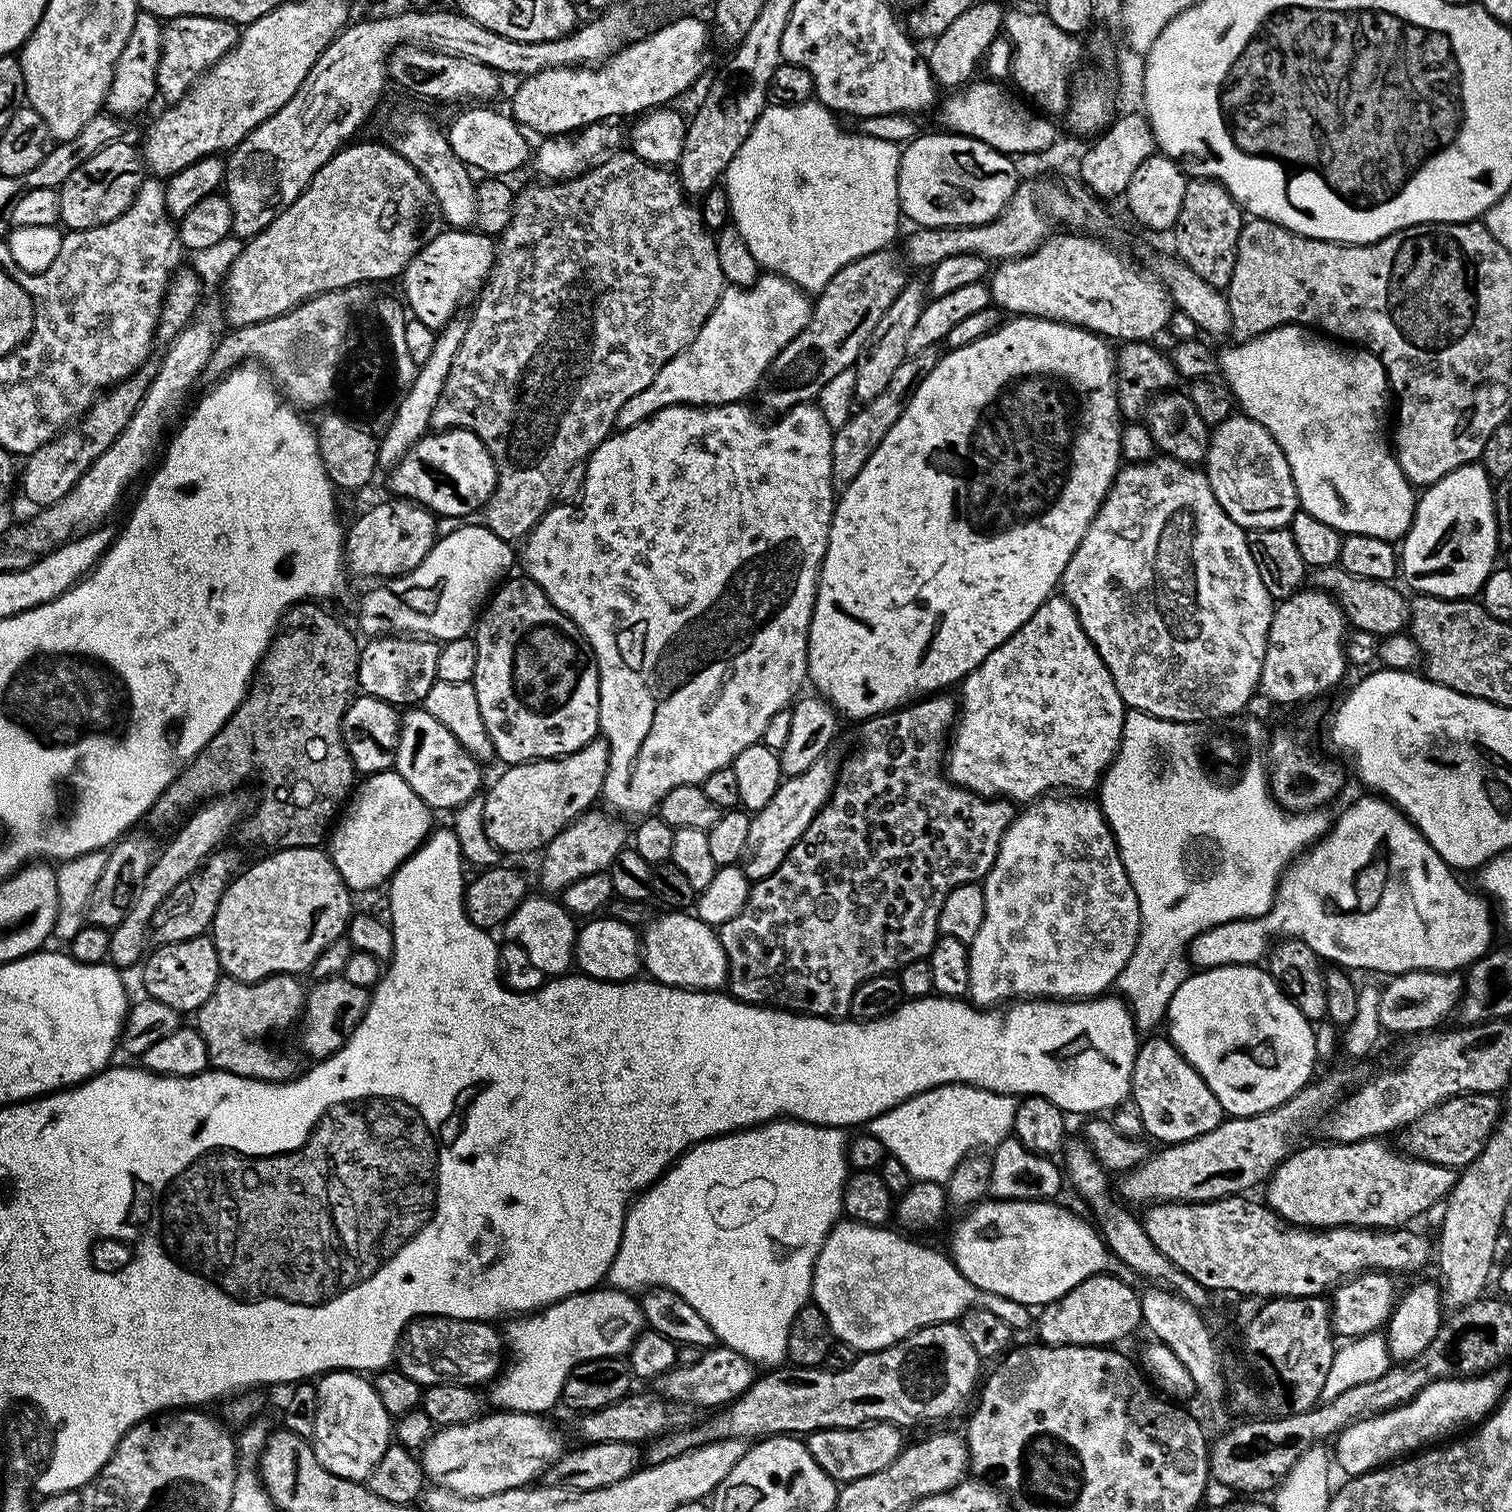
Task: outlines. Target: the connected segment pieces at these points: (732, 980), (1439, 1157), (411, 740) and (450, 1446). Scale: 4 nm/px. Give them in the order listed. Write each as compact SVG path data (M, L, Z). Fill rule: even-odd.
M933 694L903 708L897 708L894 712L873 716L859 725L860 749L844 765L839 765L836 782L832 785L828 801L820 809L814 822L806 826L806 834L802 834L802 838L794 842L790 854L782 858L782 866L778 866L774 874L755 881L749 887L746 906L742 906L739 914L730 918L730 922L719 925L718 935L722 942L722 950L726 950L728 963L726 988L737 1000L747 1004L772 1005L806 1016L844 1018L849 1015L850 998L854 998L854 990L858 990L862 982L878 974L899 973L902 966L928 957L940 931L938 914L942 914L942 902L946 902L946 894L950 894L950 890L963 884L983 881L994 866L1000 853L1002 838L1014 819L1013 801L978 796L948 779L945 772L946 745L957 720L957 701L953 697L951 700L948 694Z
M1469 1092L1463 1096L1451 1096L1403 1129L1398 1136L1399 1147L1418 1160L1457 1170L1464 1169L1482 1153L1500 1121L1501 1111L1502 1100L1496 1094Z
M412 706L405 712L408 713L400 716L394 771L429 809L460 808L478 795L485 783L480 773L481 761L470 755L466 746L462 746L462 742L458 742L458 738L454 738L454 734L450 734L450 730L446 730L446 726L442 726L442 722L438 722L438 718L434 718L434 714L427 712L423 706Z
M492 1410L465 1424L437 1427L432 1436L419 1449L418 1461L424 1468L424 1475L435 1487L448 1488L459 1496L489 1496L502 1490L523 1488L543 1477L548 1467L562 1454L560 1440L552 1433L543 1415L535 1412L506 1412Z

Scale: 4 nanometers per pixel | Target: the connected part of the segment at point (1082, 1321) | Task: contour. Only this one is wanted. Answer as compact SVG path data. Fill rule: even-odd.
M1101 1274L1082 1281L1061 1300L1043 1305L1038 1312L1040 1336L1044 1344L1083 1344L1085 1346L1112 1346L1123 1336L1141 1327L1140 1297L1124 1280Z

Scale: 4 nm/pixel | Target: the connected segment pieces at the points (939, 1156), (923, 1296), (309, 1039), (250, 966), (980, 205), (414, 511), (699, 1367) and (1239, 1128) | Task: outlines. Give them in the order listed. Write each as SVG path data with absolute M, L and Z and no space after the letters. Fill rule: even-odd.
M943 1084L941 1088L931 1088L929 1092L911 1096L898 1106L875 1116L868 1121L866 1128L871 1136L884 1143L885 1149L896 1156L898 1162L909 1166L920 1164L921 1181L943 1185L950 1178L954 1166L958 1166L964 1156L987 1149L984 1148L987 1144L995 1146L1000 1141L1009 1139L1017 1103L1017 1097L1004 1096L1001 1092L987 1092L973 1084Z
M847 1218L837 1221L831 1234L824 1239L822 1250L815 1260L812 1271L813 1303L819 1306L826 1316L833 1337L843 1344L850 1345L859 1353L876 1352L900 1341L902 1337L916 1332L926 1325L957 1321L971 1308L989 1310L1013 1331L1026 1329L1034 1316L1029 1305L1014 1302L1004 1295L994 1294L976 1288L958 1270L947 1253L936 1252L922 1244L912 1242L890 1231L890 1228L870 1227Z
M343 975L317 980L311 986L313 988L309 987L304 997L304 1011L298 1021L298 1029L305 1054L319 1062L333 1056L347 1042L368 1009L370 992L362 986L354 986L354 982L344 979Z
M319 847L281 848L268 855L272 856L250 865L228 885L222 894L222 902L218 902L210 929L221 973L247 984L264 980L267 976L307 973L314 958L318 958L330 942L347 933L348 922L354 915L353 893L332 865L332 857L327 851Z
M945 134L946 136L923 136L917 135L903 145L900 154L900 165L898 166L898 198L900 199L900 210L905 217L908 216L913 220L913 225L921 228L957 228L958 226L970 226L971 224L985 224L990 222L994 217L1000 215L1000 211L1010 202L1010 198L1014 194L1016 185L1021 183L1022 176L1016 173L1017 162L1011 155L999 152L999 150L991 148L986 142L978 141L974 137Z
M391 498L384 500L381 504L376 504L373 508L368 508L352 525L347 525L344 537L344 562L349 573L356 576L380 576L376 578L391 578L401 576L426 558L430 550L436 545L436 522L437 517L423 504L416 503L415 500L403 498Z
M713 1346L702 1352L698 1362L693 1362L689 1365L679 1365L675 1368L671 1368L666 1374L657 1376L654 1381L654 1388L665 1400L670 1400L674 1404L683 1404L692 1410L697 1410L696 1408L719 1410L732 1404L742 1394L746 1394L746 1390L750 1390L750 1386L755 1382L757 1375L757 1365L747 1360L742 1354L738 1354L738 1350L723 1346Z
M1332 1072L1329 1076L1313 1079L1304 1085L1298 1094L1294 1094L1277 1108L1271 1108L1257 1116L1234 1116L1221 1120L1220 1125L1198 1138L1190 1138L1181 1144L1170 1144L1161 1147L1161 1152L1153 1151L1144 1163L1133 1168L1131 1172L1119 1177L1120 1192L1128 1200L1139 1206L1147 1206L1153 1202L1165 1200L1182 1200L1194 1204L1204 1204L1207 1200L1220 1200L1224 1196L1238 1196L1251 1193L1255 1184L1263 1185L1276 1171L1279 1164L1287 1156L1291 1156L1297 1147L1296 1135L1303 1130L1304 1124L1315 1121L1321 1114L1327 1113L1341 1099L1344 1088L1344 1076L1340 1072ZM1167 1180L1180 1180L1173 1188L1164 1188Z

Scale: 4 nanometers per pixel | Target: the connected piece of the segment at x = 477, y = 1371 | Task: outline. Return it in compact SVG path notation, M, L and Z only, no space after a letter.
M418 1316L404 1325L396 1342L395 1367L406 1378L422 1386L433 1384L461 1384L469 1386L487 1385L496 1379L502 1368L502 1332L492 1322L483 1320L459 1320L449 1316Z

